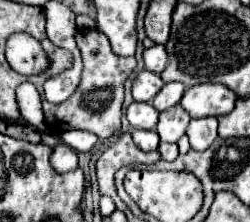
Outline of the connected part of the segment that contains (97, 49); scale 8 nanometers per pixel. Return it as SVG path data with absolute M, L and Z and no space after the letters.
M80 29L76 33L76 43L80 47L82 59L84 59L84 73L78 91L64 103L50 103L44 101L44 115L46 123L54 131L66 131L66 129L84 129L98 135L98 139L108 139L120 129L120 117L122 117L122 101L124 101L124 83L130 77L130 73L136 67L134 57L118 57L112 53L108 37L98 29Z

